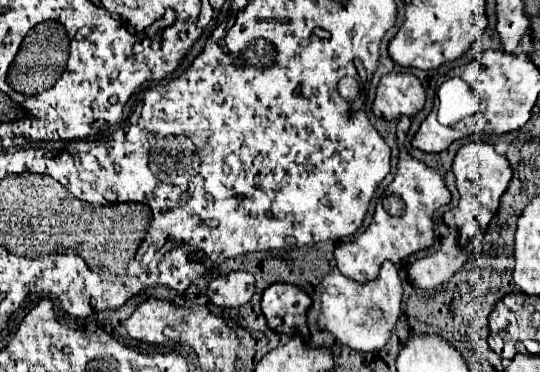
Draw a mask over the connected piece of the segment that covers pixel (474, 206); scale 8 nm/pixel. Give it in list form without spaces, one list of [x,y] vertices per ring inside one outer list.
[[[470,143],[460,147],[460,151],[454,157],[452,171],[456,175],[456,187],[460,191],[460,199],[456,209],[444,213],[444,223],[448,227],[458,229],[460,237],[464,237],[466,241],[472,241],[474,237],[486,231],[490,219],[496,215],[500,197],[512,179],[512,171],[508,167],[506,157],[498,155],[494,151],[494,145],[490,143]]]

